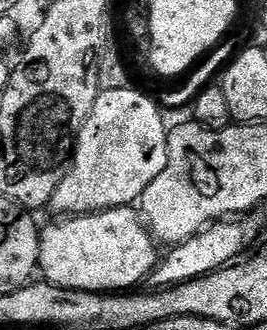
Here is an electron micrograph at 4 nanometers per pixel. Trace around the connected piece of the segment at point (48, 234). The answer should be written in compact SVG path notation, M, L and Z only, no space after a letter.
M119 206L113 210L99 210L97 214L77 214L56 220L53 226L40 231L39 273L43 281L63 290L85 290L91 294L128 292L143 283L158 261L158 243L148 229L141 211L132 206Z

